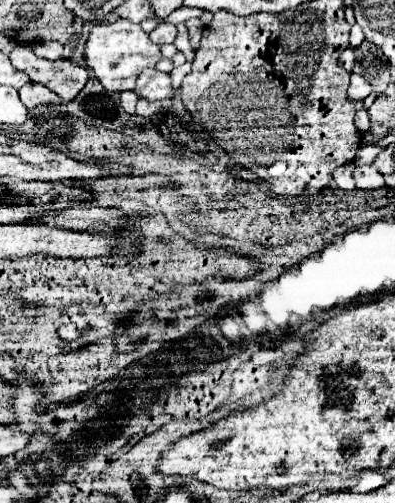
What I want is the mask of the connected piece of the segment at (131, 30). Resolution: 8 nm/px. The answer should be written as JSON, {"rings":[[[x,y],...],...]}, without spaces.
{"rings":[[[119,18],[113,24],[97,24],[91,30],[91,36],[85,44],[87,66],[97,74],[97,80],[111,92],[133,90],[139,74],[145,68],[155,68],[161,60],[161,50],[149,40],[149,34],[141,30],[139,24],[133,24],[125,18]]]}

